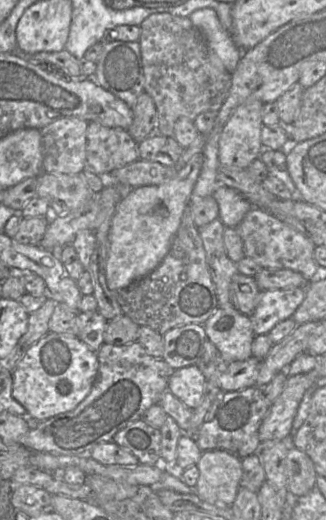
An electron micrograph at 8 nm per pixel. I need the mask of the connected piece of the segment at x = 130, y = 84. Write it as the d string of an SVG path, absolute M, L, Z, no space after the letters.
M105 40L98 60L96 71L90 78L105 90L124 101L129 107L136 104L138 97L144 93L144 72L140 45L138 42Z

